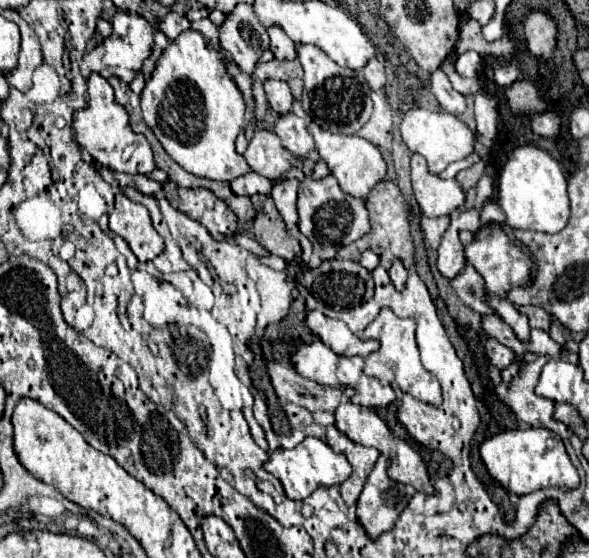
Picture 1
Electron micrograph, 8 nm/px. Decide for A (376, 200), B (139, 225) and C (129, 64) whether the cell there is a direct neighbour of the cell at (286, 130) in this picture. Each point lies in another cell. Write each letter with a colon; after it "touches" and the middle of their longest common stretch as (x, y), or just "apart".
A: apart
B: apart
C: apart

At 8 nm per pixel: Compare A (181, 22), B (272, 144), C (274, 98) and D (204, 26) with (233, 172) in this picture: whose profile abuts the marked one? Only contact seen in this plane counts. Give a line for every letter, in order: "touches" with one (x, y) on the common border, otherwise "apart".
A: touches (180, 33)
B: touches (247, 162)
C: apart
D: touches (205, 37)

